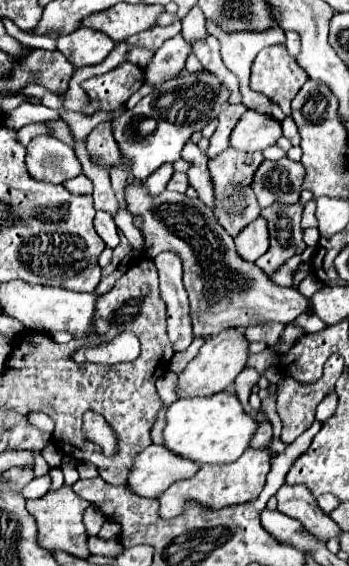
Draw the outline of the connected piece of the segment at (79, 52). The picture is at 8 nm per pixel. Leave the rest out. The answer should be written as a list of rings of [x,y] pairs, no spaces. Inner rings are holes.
[[[78,28],[74,34],[58,38],[56,46],[74,66],[88,66],[102,62],[116,46],[116,42],[112,38],[106,38],[102,30]]]

